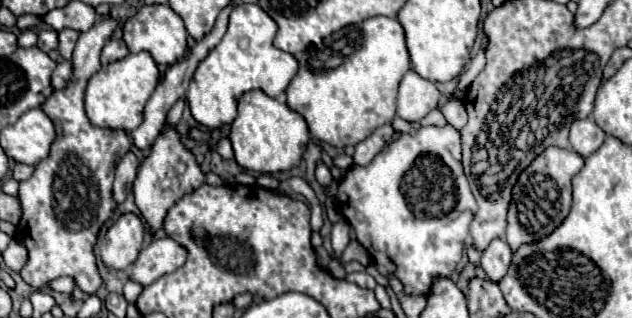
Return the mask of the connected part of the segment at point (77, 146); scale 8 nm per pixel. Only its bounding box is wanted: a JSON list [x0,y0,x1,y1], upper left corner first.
[16,16,132,294]

